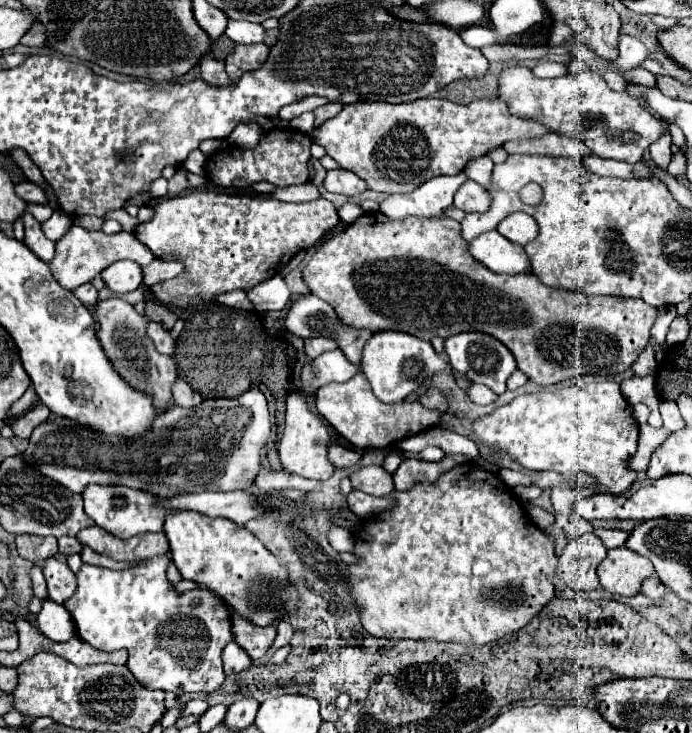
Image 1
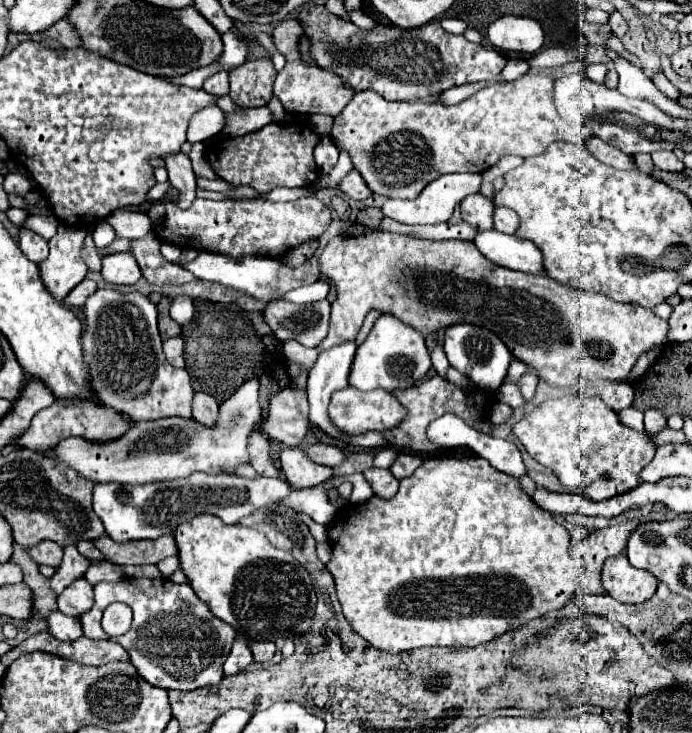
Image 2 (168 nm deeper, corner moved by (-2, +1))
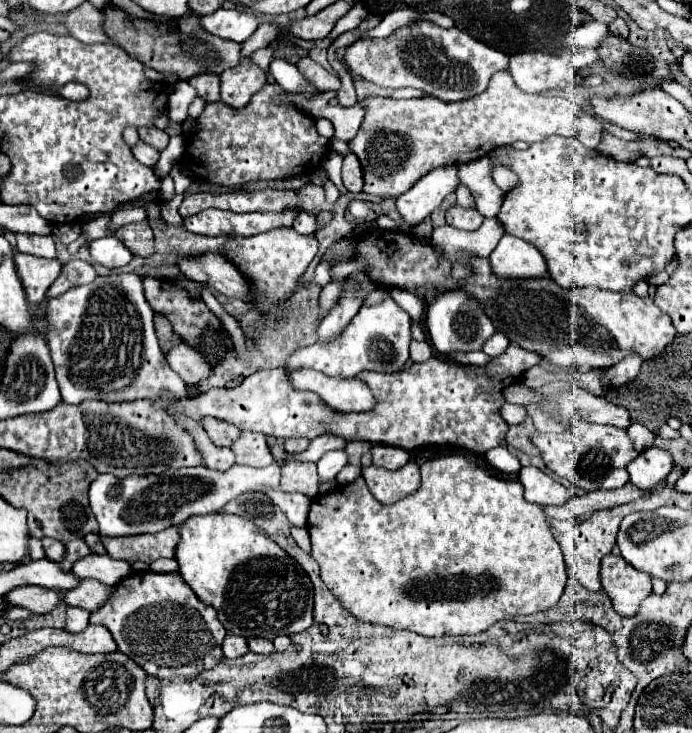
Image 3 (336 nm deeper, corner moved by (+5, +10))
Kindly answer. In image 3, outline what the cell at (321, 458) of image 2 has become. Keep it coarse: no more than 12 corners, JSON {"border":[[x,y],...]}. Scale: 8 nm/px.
{"border":[[286,439],[288,453],[300,453],[310,445],[308,439]]}

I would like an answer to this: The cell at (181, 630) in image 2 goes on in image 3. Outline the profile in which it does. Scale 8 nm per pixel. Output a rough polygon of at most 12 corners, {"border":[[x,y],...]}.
{"border":[[132,573],[90,615],[148,675],[222,661],[180,573]]}

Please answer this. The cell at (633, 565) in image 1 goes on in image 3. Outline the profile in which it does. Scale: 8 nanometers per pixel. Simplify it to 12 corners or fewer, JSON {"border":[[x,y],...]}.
{"border":[[612,553],[600,583],[620,617],[652,593],[650,575]]}

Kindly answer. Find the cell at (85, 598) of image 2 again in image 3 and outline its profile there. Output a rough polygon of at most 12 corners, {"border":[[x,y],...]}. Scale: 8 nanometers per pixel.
{"border":[[96,579],[64,591],[64,603],[86,611],[110,599],[110,587]]}

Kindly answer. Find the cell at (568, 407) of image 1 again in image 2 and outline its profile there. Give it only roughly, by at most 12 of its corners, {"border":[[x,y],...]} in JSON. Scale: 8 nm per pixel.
{"border":[[599,396],[545,400],[513,426],[531,458],[597,502],[655,456]]}

